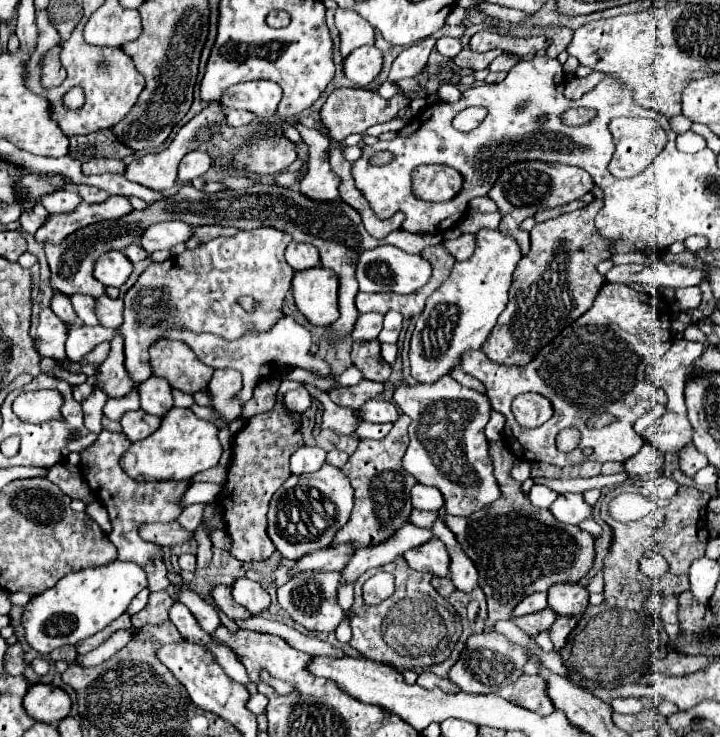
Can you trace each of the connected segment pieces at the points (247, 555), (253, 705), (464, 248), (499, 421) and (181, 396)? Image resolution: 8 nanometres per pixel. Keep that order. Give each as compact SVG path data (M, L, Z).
M281 403L267 413L259 413L245 421L245 427L233 437L233 457L227 465L227 481L219 493L223 507L225 531L233 545L229 553L241 561L263 561L275 551L265 533L265 515L271 495L289 479L289 457L303 447L301 421L297 421Z
M257 693L257 695L251 695L249 701L247 701L247 709L249 709L251 713L255 713L255 715L263 713L265 707L267 707L267 699L265 699L265 695L259 695L259 693Z
M469 233L469 235L461 235L459 239L453 239L453 241L445 241L445 247L453 253L453 257L457 261L465 261L473 255L473 251L477 249L477 243L475 243L475 235Z
M491 411L490 419L484 429L484 434L489 442L503 438L504 424L505 418L503 415L499 412Z
M173 389L173 407L191 407L193 403L195 403L193 401L193 395Z

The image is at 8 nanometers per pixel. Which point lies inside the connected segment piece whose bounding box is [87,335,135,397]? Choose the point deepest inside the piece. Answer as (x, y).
(114, 380)

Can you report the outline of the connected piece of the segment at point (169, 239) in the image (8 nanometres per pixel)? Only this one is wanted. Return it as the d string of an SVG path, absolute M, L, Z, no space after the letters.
M165 221L165 223L153 223L145 229L139 243L147 253L153 253L157 249L171 249L173 245L187 241L193 235L193 227L183 221Z

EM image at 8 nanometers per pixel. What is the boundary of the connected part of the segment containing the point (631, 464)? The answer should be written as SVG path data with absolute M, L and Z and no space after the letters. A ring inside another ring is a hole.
M643 445L641 451L637 455L633 455L631 459L627 459L625 463L625 471L633 477L641 477L647 473L655 473L663 467L663 455L651 447L651 445Z

